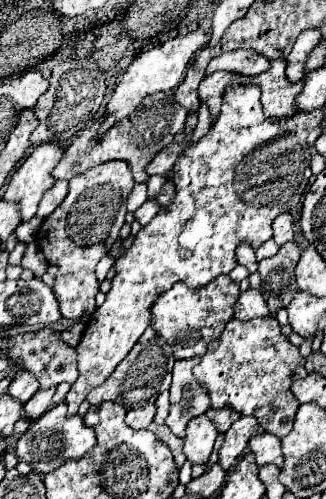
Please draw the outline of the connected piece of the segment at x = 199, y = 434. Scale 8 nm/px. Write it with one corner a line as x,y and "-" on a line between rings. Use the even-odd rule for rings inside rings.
206,414
196,416
188,422
186,428
186,438
184,438
184,454
192,464
206,464
212,448
214,448
214,440
218,436
218,430
214,426
214,422
210,422
206,418

